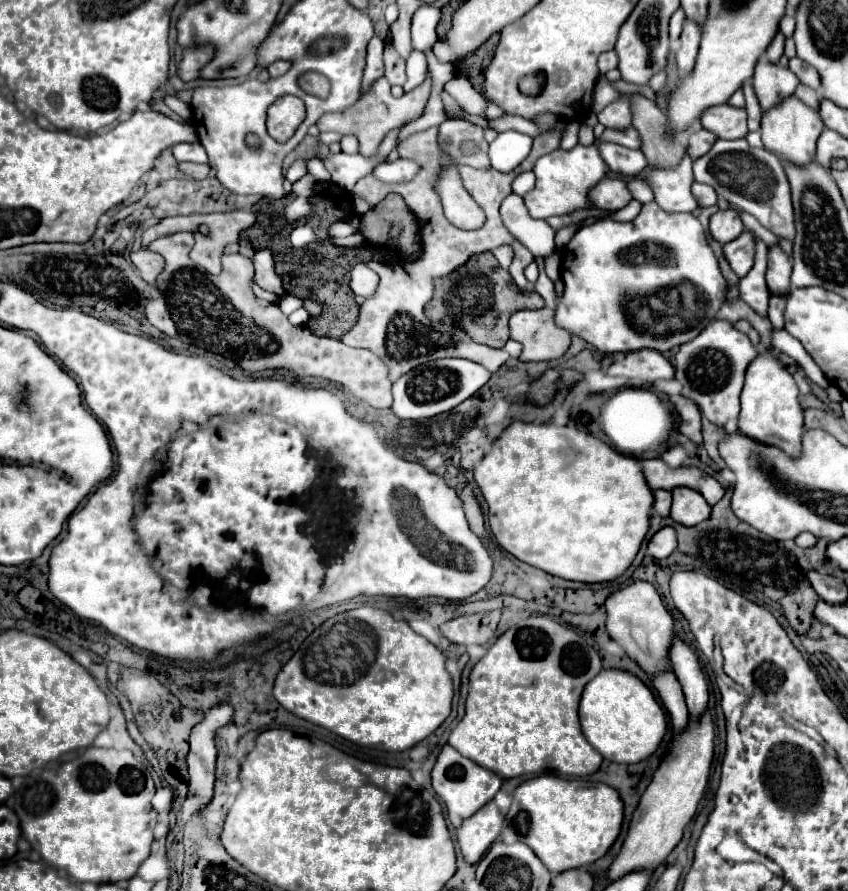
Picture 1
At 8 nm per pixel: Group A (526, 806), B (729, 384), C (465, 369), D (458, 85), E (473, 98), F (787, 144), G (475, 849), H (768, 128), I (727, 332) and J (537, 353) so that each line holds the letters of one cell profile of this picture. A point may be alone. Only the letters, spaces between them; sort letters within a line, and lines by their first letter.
A
B I
C
D E
F H
G
J

